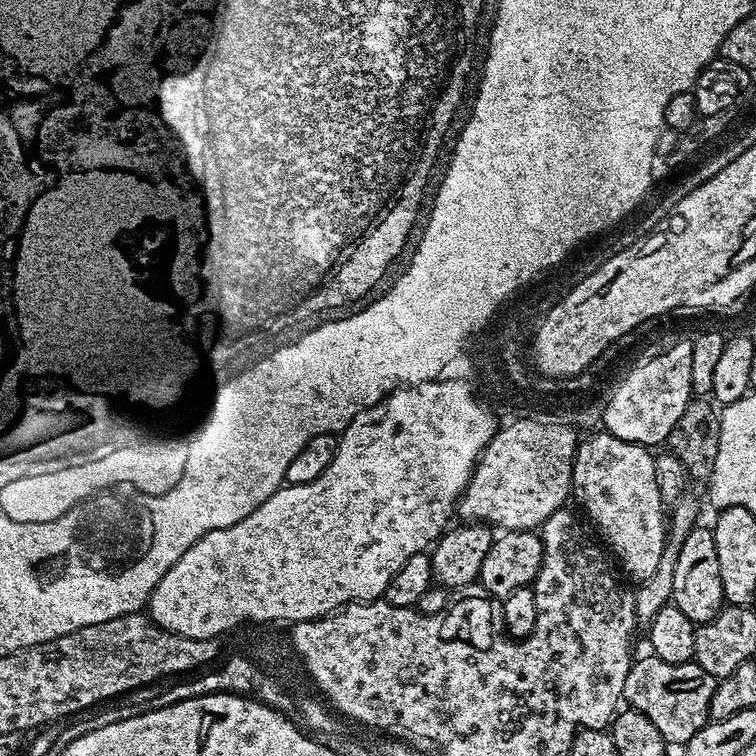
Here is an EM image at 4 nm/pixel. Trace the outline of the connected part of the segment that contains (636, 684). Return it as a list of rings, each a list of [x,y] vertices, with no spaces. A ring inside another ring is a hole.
[[[651,654],[637,659],[632,669],[626,674],[623,703],[629,709],[646,714],[650,722],[654,722],[658,734],[672,746],[682,746],[698,730],[709,723],[710,698],[714,698],[716,677],[706,674],[702,666],[695,662],[687,664],[671,664],[662,662]]]

